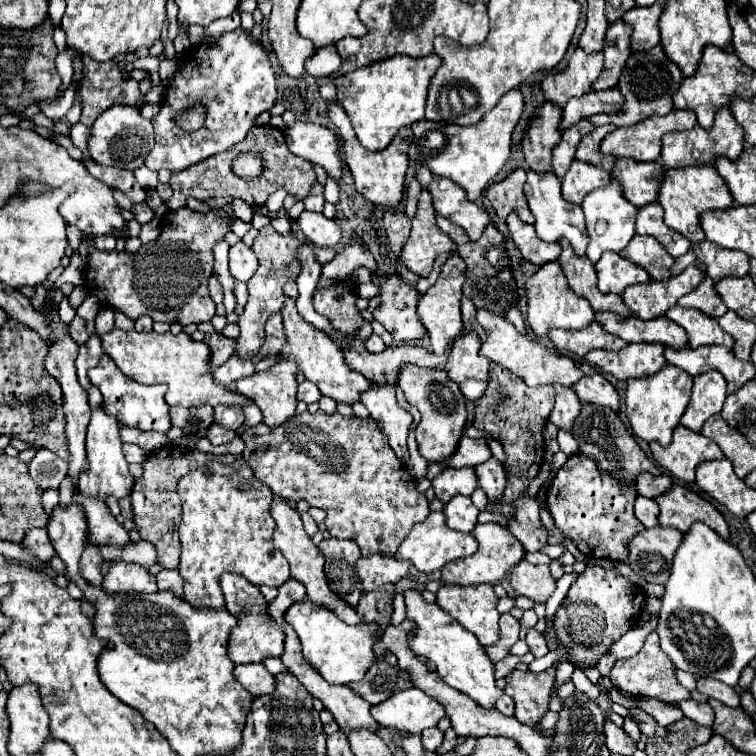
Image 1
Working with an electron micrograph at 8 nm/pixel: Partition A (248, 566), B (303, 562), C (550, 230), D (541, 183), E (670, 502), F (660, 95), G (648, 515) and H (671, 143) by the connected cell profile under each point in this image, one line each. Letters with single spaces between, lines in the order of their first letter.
A
B
C D
E
F
G
H

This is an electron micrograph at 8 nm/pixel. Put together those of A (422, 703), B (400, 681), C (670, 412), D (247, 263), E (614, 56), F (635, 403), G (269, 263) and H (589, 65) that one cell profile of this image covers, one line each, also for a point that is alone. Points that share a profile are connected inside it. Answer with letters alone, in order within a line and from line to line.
A
B
C F
D
E
G
H

